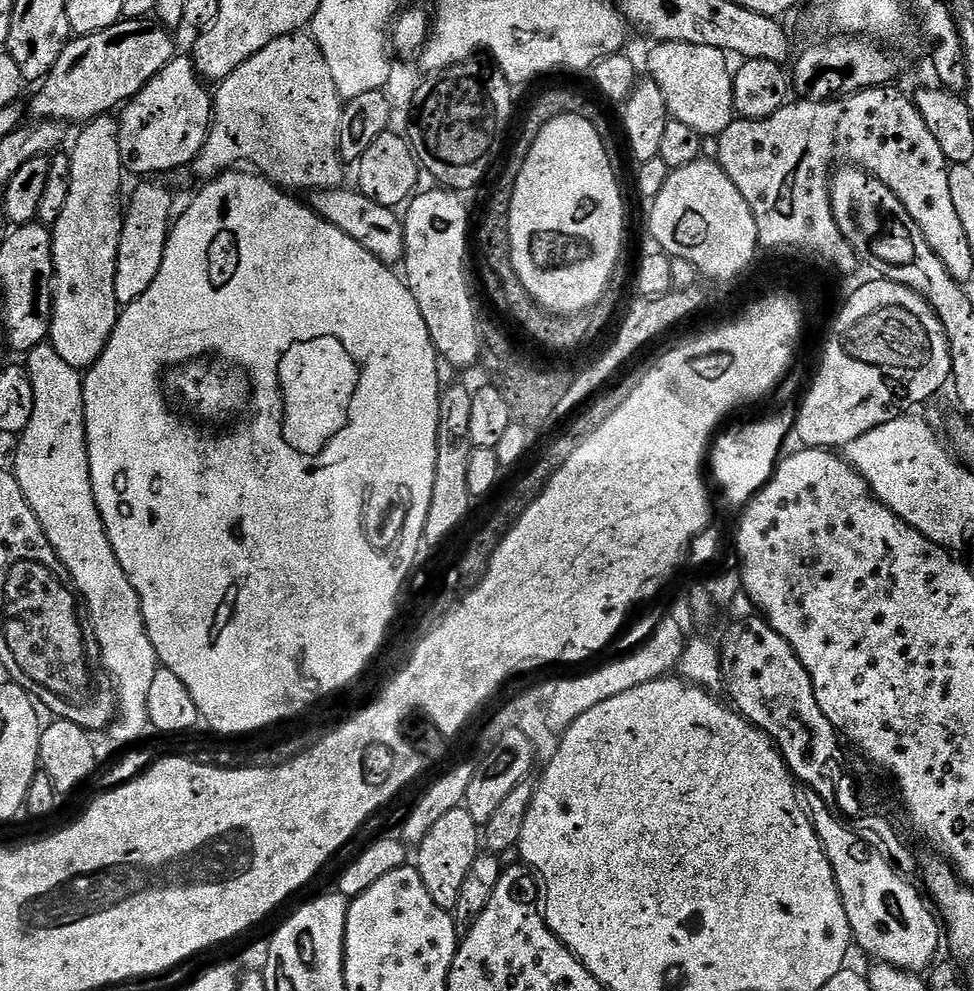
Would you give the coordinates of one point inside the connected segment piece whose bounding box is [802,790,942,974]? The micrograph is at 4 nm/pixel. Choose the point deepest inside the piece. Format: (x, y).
(889, 920)

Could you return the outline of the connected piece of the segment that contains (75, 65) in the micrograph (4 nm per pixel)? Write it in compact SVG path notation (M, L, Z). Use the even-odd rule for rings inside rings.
M121 19L120 23L110 26L106 30L101 32L95 32L89 36L76 36L75 38L68 41L68 45L62 50L62 54L58 58L58 62L54 62L54 70L49 74L49 76L44 77L42 83L39 85L40 88L32 96L32 108L30 104L30 112L32 112L37 121L41 120L59 120L61 124L65 126L71 126L71 124L76 124L75 126L83 126L88 123L89 120L98 118L99 116L107 116L109 114L115 113L117 109L128 103L128 101L133 100L139 92L142 90L142 86L146 86L146 82L150 82L150 78L154 78L154 74L158 74L158 70L165 68L172 57L177 55L178 48L176 44L172 41L173 33L169 29L165 28L163 24L159 22L153 22L151 19L147 20L126 20Z

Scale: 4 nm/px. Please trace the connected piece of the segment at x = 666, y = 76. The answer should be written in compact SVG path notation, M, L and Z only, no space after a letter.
M660 42L655 47L648 56L647 75L662 90L669 117L698 130L702 137L719 137L734 119L734 72L728 69L729 57L714 46Z

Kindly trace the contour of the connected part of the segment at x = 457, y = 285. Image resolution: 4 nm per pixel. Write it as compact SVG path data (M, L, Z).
M421 191L413 195L406 208L408 213L403 213L402 269L410 294L414 294L418 310L422 310L422 318L426 321L426 330L430 330L436 353L446 357L459 370L465 370L482 356L481 317L476 316L472 288L468 285L468 272L464 269L464 263L468 260L468 240L470 244L468 208L455 191L439 191Z

